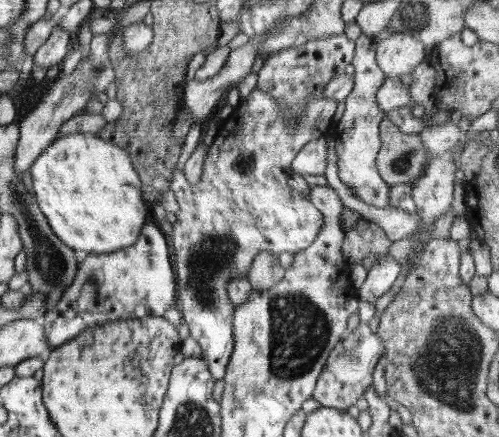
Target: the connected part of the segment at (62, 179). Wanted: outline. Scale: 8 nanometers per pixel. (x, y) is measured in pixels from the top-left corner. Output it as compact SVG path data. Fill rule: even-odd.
M66 129L34 161L29 172L34 181L36 201L46 215L50 229L74 251L102 255L129 248L138 241L142 227L153 220L150 203L143 199L143 182L132 165L131 157L124 148L112 142L104 141L97 135L72 133Z

